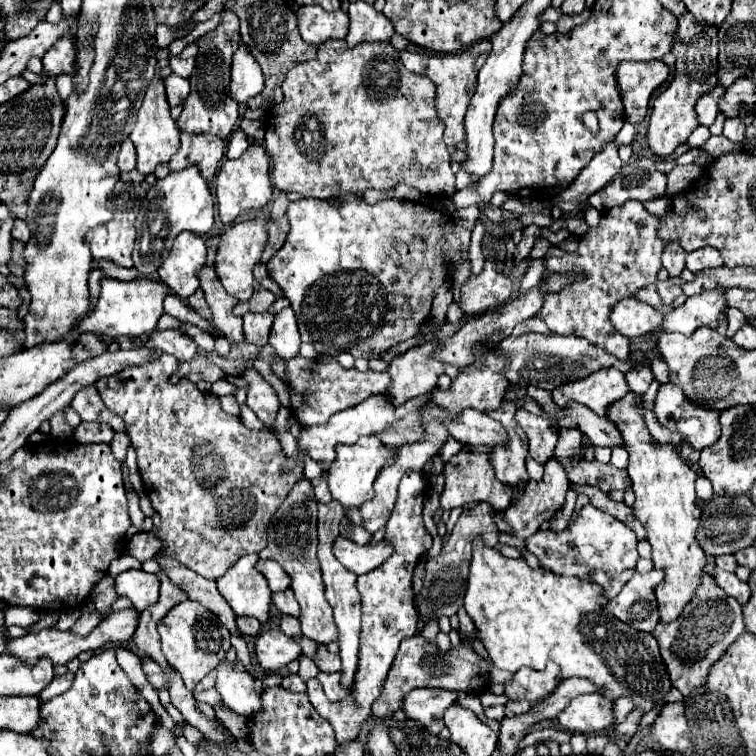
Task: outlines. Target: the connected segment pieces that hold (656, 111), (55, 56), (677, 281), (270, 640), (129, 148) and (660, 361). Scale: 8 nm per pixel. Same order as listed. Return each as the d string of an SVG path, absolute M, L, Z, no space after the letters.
M691 13L679 17L679 31L671 53L677 57L673 83L653 101L647 143L655 157L669 157L677 145L685 143L699 125L695 117L695 101L717 85L717 29L693 21Z
M61 37L45 55L43 55L43 71L49 77L57 77L63 73L73 73L75 49L69 37Z
M671 277L667 281L657 281L657 291L661 295L661 303L663 305L671 305L675 301L677 295L681 295L681 277Z
M279 629L265 631L255 641L257 665L263 671L283 669L283 667L287 667L287 663L291 663L299 655L301 655L299 645L295 645L295 641L291 637L287 637L285 633L281 633Z
M125 139L119 151L119 169L121 171L133 171L135 169L135 145L131 139Z
M659 355L655 361L653 361L653 365L651 365L651 371L653 375L655 375L655 379L659 381L660 385L669 383L669 373L667 373L667 363L665 363L664 359Z

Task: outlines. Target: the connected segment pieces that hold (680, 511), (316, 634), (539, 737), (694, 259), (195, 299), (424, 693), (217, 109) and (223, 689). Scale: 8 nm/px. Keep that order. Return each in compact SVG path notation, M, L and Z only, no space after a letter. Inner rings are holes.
M627 393L621 401L609 405L609 417L621 429L625 439L625 449L629 453L629 479L635 491L633 513L643 523L647 531L647 541L651 543L651 559L655 569L663 569L665 577L655 587L655 597L659 605L661 623L671 623L679 617L683 607L695 595L699 587L703 567L707 565L703 549L695 541L695 529L699 527L701 509L695 507L695 479L697 473L691 471L675 453L675 447L655 443L641 415L635 409L635 393Z
M307 479L297 481L291 493L287 495L287 499L283 501L283 505L273 515L269 529L267 529L269 543L259 553L259 557L273 559L285 569L285 573L291 577L291 589L295 593L295 599L301 605L299 621L301 621L303 635L317 641L319 645L327 645L335 641L337 629L335 629L331 605L325 599L321 567L317 559L317 503L313 499L307 499L307 495L313 497L311 483Z
M539 729L539 731L531 731L523 741L520 742L519 748L523 749L527 745L535 745L537 741L557 741L557 743L569 743L571 733L563 731L563 729Z
M703 247L703 249L697 249L693 253L687 255L687 269L689 271L701 271L701 269L709 269L709 267L717 267L721 265L721 253L713 247Z
M199 289L195 295L191 295L191 297L187 299L187 303L189 303L201 317L209 319L211 311L209 311L209 307L207 307L207 303L205 303L205 297L203 297L203 291L201 291L201 289Z
M413 689L403 697L403 711L409 719L421 721L431 735L439 735L443 725L443 711L453 705L455 693L445 689Z
M232 11L222 13L221 23L215 31L207 33L205 37L199 39L199 55L197 63L191 75L191 93L185 101L185 109L177 121L179 133L211 133L217 135L219 139L227 139L239 121L239 111L237 103L229 97L229 77L231 77L231 57L235 49L239 47L240 20Z
M221 661L215 671L217 691L231 711L243 717L255 717L263 711L261 693L255 691L255 679L251 675L231 669L229 661Z

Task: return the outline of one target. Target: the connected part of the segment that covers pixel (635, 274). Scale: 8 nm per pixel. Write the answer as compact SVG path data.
M629 201L603 213L599 225L581 237L577 251L567 253L559 247L551 247L545 255L547 277L555 271L577 271L585 277L559 293L545 293L545 305L537 317L543 319L553 333L585 337L589 343L617 355L619 359L627 359L629 339L613 329L609 313L621 299L633 297L641 287L657 281L657 273L661 269L661 253L665 249L665 241L657 237L657 229L659 219L649 215L641 203Z

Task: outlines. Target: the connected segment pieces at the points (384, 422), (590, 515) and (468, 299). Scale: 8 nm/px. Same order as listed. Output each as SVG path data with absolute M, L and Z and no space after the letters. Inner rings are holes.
M373 395L351 409L335 413L331 417L331 421L327 421L327 425L315 425L311 429L301 429L301 435L297 437L297 451L291 457L287 457L287 465L283 467L283 471L291 471L293 467L303 467L305 457L311 457L313 461L317 461L323 467L329 467L335 461L335 445L355 443L357 437L373 435L373 433L393 427L393 423L395 423L393 413L395 413L395 407L389 403L389 399L385 395Z
M585 505L575 523L555 538L546 538L546 530L537 531L526 541L526 548L539 559L539 565L545 571L593 581L603 589L603 597L607 599L613 599L633 577L639 561L635 533L625 523L593 505Z
M485 261L483 273L477 277L471 275L461 287L461 305L467 315L481 315L511 299L511 279L501 273L501 267L499 261Z

